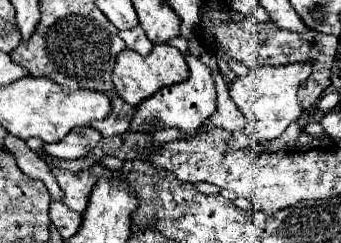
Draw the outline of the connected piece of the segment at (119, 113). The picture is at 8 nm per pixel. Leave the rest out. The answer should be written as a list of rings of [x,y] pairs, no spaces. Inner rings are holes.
[[[112,95],[110,103],[112,103],[110,115],[102,121],[92,121],[92,125],[90,125],[94,129],[98,129],[102,133],[102,137],[112,137],[112,135],[126,133],[132,117],[136,113],[136,109],[132,105],[128,105],[126,101],[122,101],[118,95]]]

